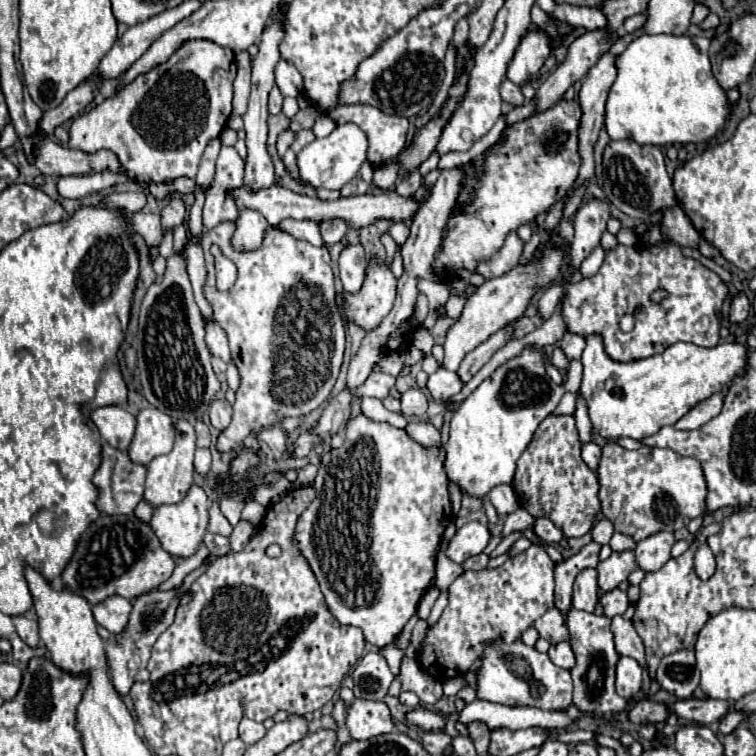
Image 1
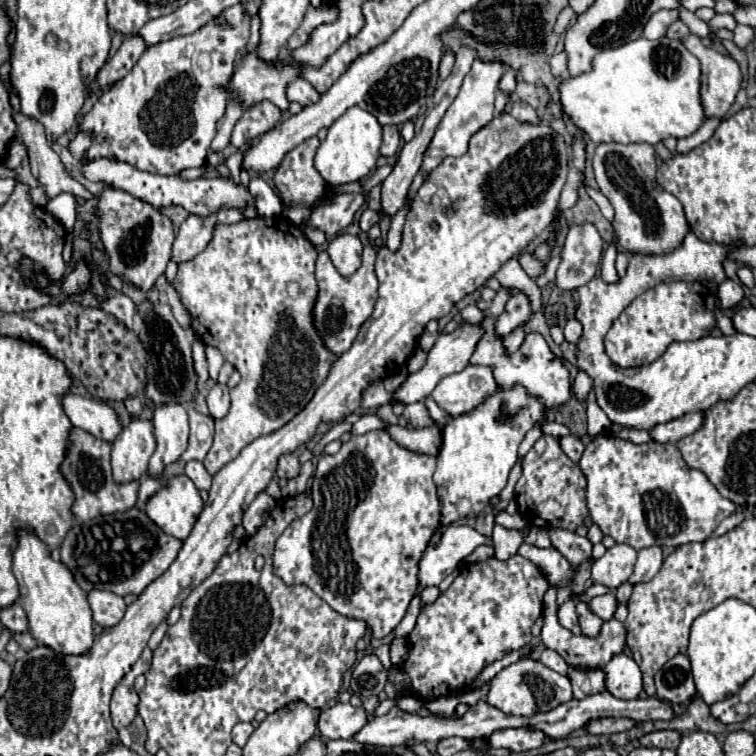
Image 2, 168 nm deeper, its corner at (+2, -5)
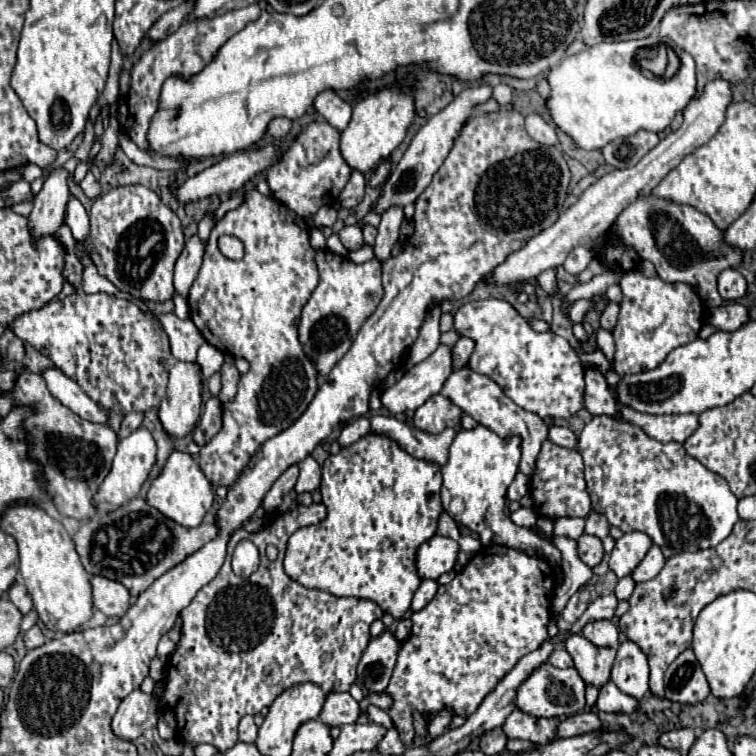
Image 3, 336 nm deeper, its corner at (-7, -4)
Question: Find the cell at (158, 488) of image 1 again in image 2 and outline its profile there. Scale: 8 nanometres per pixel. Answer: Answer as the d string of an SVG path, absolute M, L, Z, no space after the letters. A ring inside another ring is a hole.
M158 404L152 416L156 450L150 458L150 476L160 476L164 466L176 462L188 446L188 412L182 404Z

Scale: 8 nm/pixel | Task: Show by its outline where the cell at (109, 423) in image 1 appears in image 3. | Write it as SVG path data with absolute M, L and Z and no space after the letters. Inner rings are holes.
M47 369L43 377L47 381L49 393L57 401L61 401L65 407L69 407L73 413L77 413L81 419L91 421L91 423L109 425L107 411L99 407L87 393L83 393L83 389L73 379L63 375L59 369Z

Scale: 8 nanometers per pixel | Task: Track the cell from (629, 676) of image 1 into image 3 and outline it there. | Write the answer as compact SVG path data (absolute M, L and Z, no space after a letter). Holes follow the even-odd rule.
M625 641L619 645L617 659L611 669L611 681L635 699L645 697L645 693L649 691L647 657L633 641Z

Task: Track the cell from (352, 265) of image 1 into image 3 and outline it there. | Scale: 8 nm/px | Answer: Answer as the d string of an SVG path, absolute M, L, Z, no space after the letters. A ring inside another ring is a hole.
M351 225L351 227L343 227L339 231L339 239L345 245L347 251L357 251L363 247L363 235L361 235L361 227L359 225Z

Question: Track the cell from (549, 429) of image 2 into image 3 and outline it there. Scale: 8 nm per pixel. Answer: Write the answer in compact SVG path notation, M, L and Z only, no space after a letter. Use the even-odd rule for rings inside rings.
M463 367L459 371L455 371L447 381L445 381L445 387L441 389L441 395L447 397L451 403L455 403L463 413L471 415L477 423L489 427L491 431L495 431L497 435L513 435L513 433L519 433L523 437L523 445L521 445L521 467L519 471L525 473L527 477L533 473L533 467L535 467L535 457L541 449L541 443L547 439L549 435L549 425L539 417L539 415L533 415L521 407L517 407L503 391L501 387L489 379L487 375L481 375L469 367Z

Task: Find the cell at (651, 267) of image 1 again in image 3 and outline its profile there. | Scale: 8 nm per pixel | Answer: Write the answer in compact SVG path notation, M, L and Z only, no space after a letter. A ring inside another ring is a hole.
M629 271L623 275L621 287L623 301L613 329L617 349L613 369L619 377L655 369L675 347L685 345L699 335L705 321L705 305L691 285L667 283L659 277L649 279L639 271Z

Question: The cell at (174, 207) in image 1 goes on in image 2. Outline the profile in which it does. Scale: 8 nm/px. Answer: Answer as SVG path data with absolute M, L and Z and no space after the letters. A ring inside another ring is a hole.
M104 186L104 192L98 198L94 214L98 218L100 240L110 258L110 272L122 278L126 284L148 292L170 262L174 242L174 228L170 218L152 208L148 202L136 200L132 194L108 186Z

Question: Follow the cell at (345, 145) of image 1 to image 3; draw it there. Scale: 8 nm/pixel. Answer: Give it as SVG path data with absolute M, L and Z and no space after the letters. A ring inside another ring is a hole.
M381 89L373 95L367 95L365 99L361 99L359 103L353 105L353 117L347 125L345 131L341 131L341 145L339 145L339 151L341 151L341 157L343 161L355 169L355 171L361 171L361 173L367 173L367 171L373 171L373 167L377 167L381 161L385 161L391 151L405 139L405 133L413 121L413 91L407 89L405 93L403 91L397 91L397 89Z

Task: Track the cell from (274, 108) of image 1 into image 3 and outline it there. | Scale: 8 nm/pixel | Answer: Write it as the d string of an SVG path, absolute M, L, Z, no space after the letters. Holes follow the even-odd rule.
M275 117L267 127L267 131L273 139L283 139L289 133L289 129L291 129L291 121L287 117Z

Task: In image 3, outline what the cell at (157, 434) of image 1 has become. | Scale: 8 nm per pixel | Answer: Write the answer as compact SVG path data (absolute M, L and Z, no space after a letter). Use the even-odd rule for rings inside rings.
M139 427L129 437L121 439L119 447L117 447L117 455L113 459L113 467L111 467L109 475L105 477L105 483L101 483L101 491L93 499L97 503L97 507L101 511L113 511L113 509L121 507L125 501L129 501L131 497L135 497L139 493L141 485L145 483L145 479L149 477L149 471L155 465L155 457L157 457L157 445L155 445L155 439L149 429Z

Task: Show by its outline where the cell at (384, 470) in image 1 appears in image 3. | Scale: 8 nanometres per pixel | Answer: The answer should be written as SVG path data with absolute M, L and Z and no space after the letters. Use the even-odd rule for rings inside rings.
M369 433L365 437L361 437L357 443L349 445L349 447L343 447L337 455L329 455L323 463L323 481L321 481L321 495L323 495L323 505L327 507L327 517L319 523L319 525L307 525L307 527L301 527L297 529L291 537L289 537L289 543L287 543L287 553L285 553L285 573L295 579L297 583L301 583L303 587L309 587L309 589L321 589L321 591L327 591L335 597L357 597L357 599L369 599L373 603L377 603L385 613L393 615L395 621L403 619L405 613L409 611L411 607L411 599L415 595L415 591L419 589L421 585L421 577L417 575L417 567L415 567L415 557L417 557L417 549L419 545L423 545L425 541L429 541L435 531L437 531L437 521L443 513L443 505L441 505L441 497L439 497L439 491L441 491L441 467L437 463L431 463L431 461L423 461L423 459L417 459L413 455L409 455L407 451L403 451L397 441L389 439L387 435L377 435L377 433Z

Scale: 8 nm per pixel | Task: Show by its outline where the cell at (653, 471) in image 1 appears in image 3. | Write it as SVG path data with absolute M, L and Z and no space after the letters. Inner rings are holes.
M599 415L593 417L581 431L579 453L585 463L585 481L593 511L605 515L607 521L623 533L641 531L659 547L671 545L685 551L699 551L699 547L709 549L719 545L729 537L733 525L737 523L737 497L731 493L725 479L703 467L681 443L659 443L637 425Z

